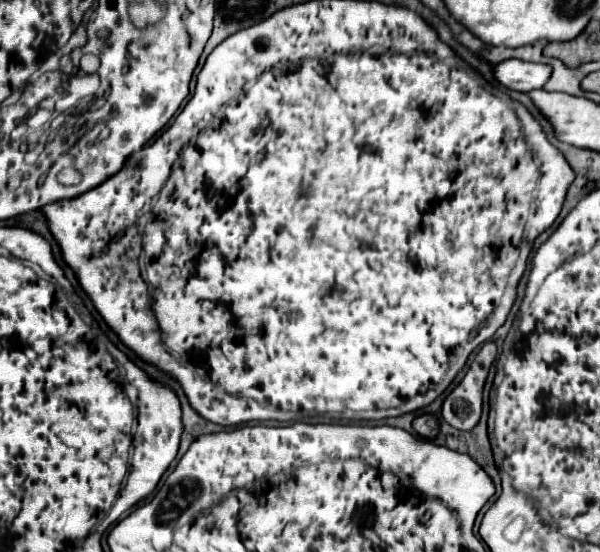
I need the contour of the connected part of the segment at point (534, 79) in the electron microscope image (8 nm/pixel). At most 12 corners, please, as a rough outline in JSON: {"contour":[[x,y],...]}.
{"contour":[[522,59],[494,65],[496,79],[514,91],[542,89],[552,67]]}

